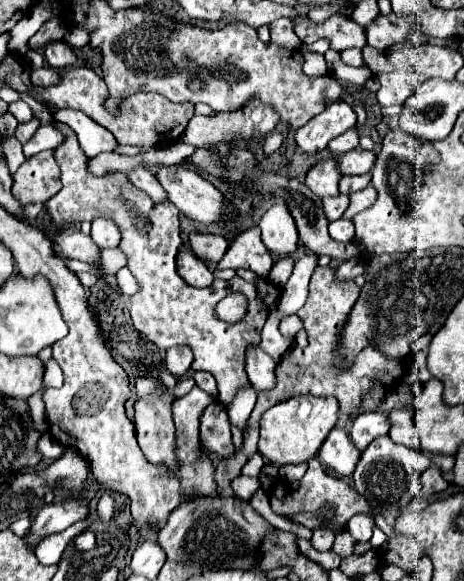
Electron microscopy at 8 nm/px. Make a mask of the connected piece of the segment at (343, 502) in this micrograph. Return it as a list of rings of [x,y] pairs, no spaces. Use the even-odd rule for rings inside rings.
[[[309,460],[309,470],[307,474],[299,480],[299,482],[281,482],[275,488],[275,494],[271,496],[271,508],[275,514],[295,514],[295,512],[319,512],[325,504],[335,506],[335,518],[333,518],[333,532],[343,530],[345,524],[349,522],[351,516],[365,512],[371,514],[369,504],[365,502],[365,498],[361,494],[357,494],[349,484],[345,484],[343,480],[337,480],[333,476],[329,476],[323,466],[317,460]]]

